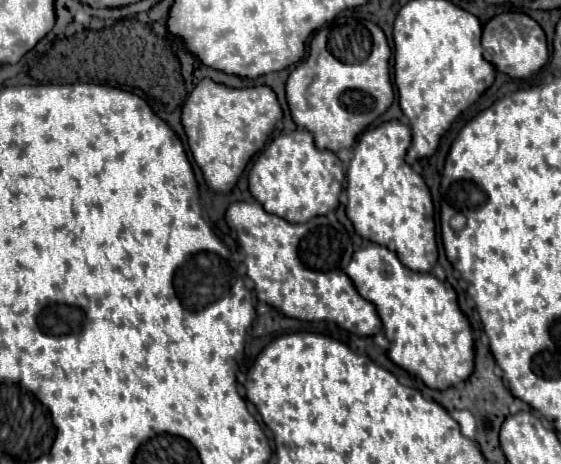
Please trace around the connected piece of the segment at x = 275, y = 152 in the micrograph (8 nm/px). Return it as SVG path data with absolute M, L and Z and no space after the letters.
M294 130L292 134L274 138L256 158L248 174L250 194L268 210L298 224L308 222L314 216L336 210L344 184L344 166L330 150L318 150L308 130Z

